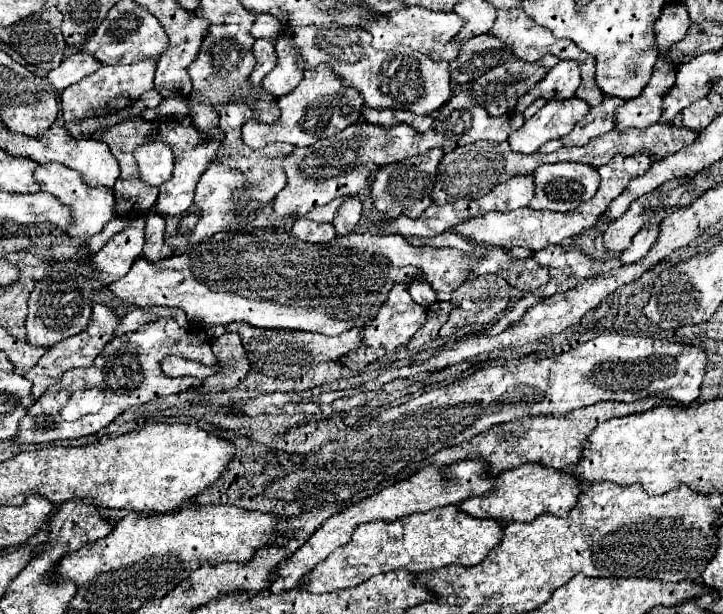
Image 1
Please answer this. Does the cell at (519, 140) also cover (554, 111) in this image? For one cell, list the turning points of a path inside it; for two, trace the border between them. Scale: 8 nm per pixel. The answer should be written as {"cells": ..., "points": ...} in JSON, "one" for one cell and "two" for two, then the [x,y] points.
{"cells":"one","points":[[546,116]]}

